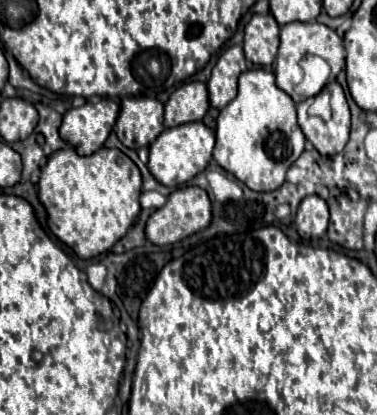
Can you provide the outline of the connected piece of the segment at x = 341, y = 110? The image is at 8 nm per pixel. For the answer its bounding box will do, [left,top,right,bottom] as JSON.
[298,81,350,155]

